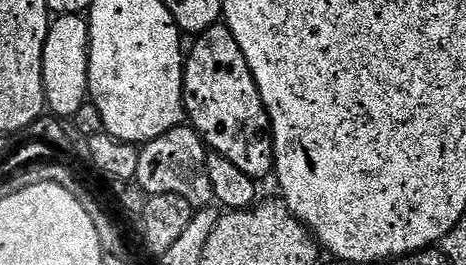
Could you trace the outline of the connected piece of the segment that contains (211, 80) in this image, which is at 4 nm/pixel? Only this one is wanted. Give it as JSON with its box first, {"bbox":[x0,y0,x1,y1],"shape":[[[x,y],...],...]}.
{"bbox":[184,26,257,165],"shape":[[[209,26],[208,30],[201,31],[195,36],[196,44],[186,55],[184,64],[184,109],[186,119],[191,126],[200,132],[204,142],[213,152],[221,151],[224,155],[233,155],[235,162],[244,165],[248,159],[248,151],[240,144],[244,135],[244,126],[248,123],[248,114],[252,107],[248,102],[257,94],[255,83],[252,82],[252,71],[248,68],[246,57],[238,45],[238,41],[231,37],[220,39],[219,26]]]}

